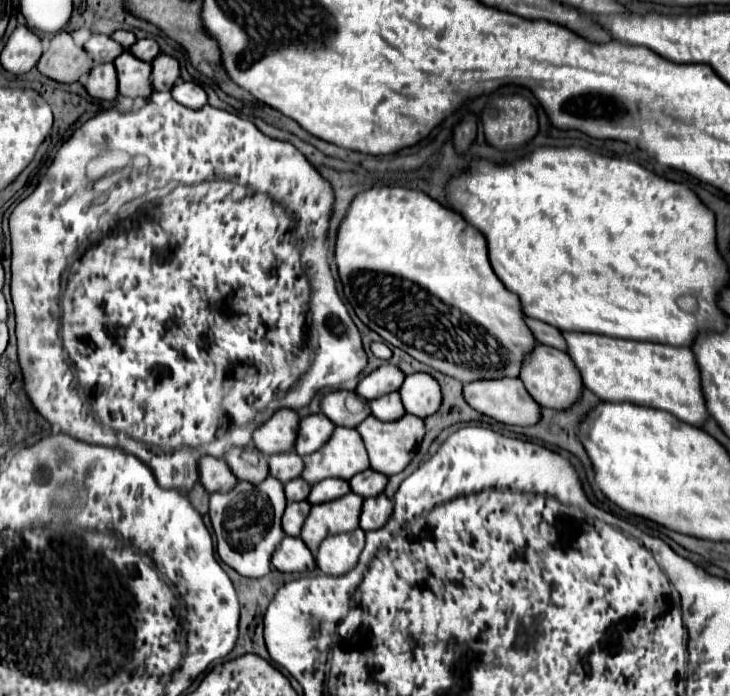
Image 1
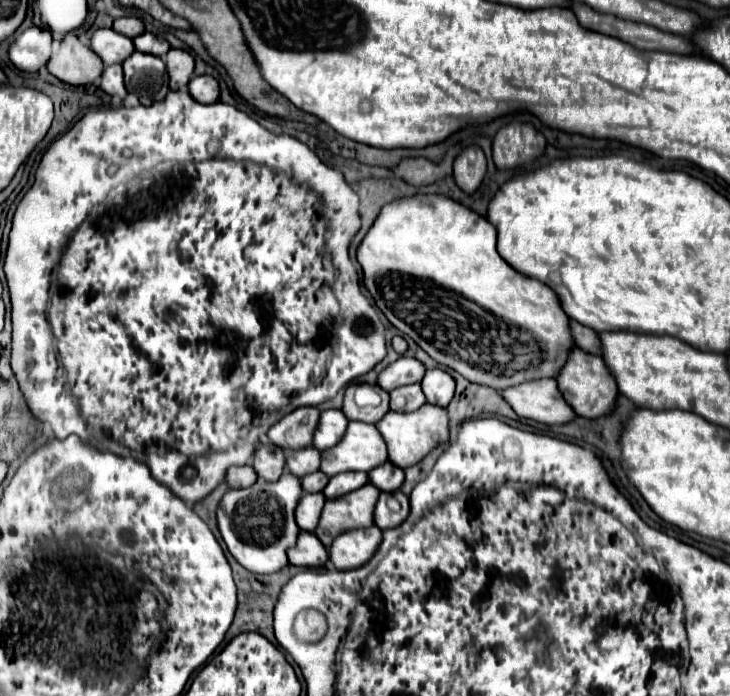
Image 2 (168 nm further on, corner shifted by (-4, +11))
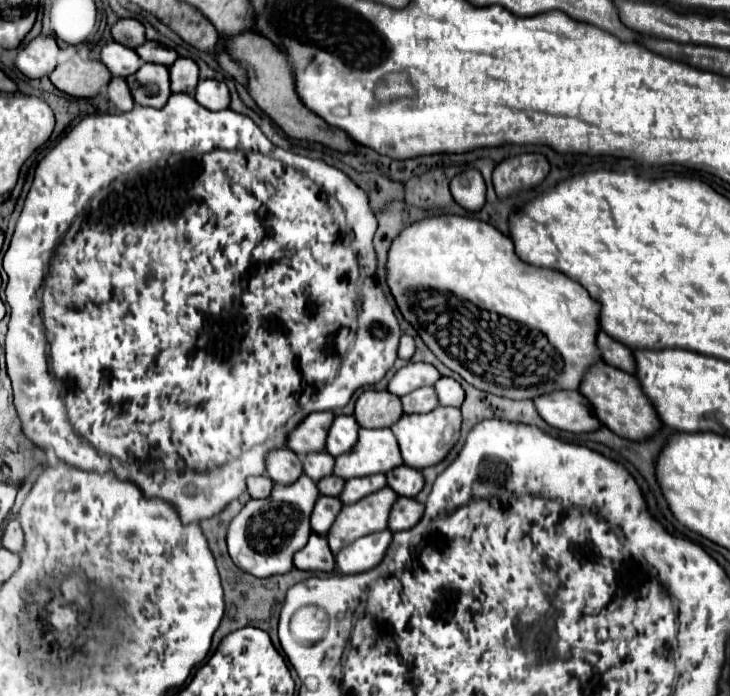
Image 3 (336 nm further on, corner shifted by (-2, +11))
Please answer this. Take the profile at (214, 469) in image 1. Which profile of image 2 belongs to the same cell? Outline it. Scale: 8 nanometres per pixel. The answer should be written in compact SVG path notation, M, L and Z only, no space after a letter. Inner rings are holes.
M233 466L227 470L227 478L225 482L229 484L229 488L249 488L249 484L255 484L257 480L257 472L251 466Z

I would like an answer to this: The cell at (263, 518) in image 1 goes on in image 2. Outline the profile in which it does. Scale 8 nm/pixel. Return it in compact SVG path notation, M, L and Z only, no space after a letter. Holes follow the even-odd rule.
M285 472L277 482L257 480L243 490L229 490L217 510L221 536L233 558L253 574L273 574L289 564L287 548L297 544L299 526L295 522L295 508L301 500L301 478Z

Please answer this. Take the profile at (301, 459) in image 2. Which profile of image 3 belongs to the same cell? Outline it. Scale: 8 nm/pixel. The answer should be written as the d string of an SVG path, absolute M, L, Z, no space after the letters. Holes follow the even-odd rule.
M321 450L321 452L311 452L311 454L303 456L301 464L303 464L303 472L315 482L315 480L321 480L323 476L331 474L335 458L329 452Z

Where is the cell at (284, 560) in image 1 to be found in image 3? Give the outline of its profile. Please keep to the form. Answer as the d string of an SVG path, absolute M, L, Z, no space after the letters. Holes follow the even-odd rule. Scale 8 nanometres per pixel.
M311 534L305 548L295 552L293 564L299 570L313 570L313 572L331 572L335 568L335 558L327 548L327 540L319 534Z

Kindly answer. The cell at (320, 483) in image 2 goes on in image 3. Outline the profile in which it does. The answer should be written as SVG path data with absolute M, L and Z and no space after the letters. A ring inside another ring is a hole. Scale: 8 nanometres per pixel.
M331 474L331 476L325 476L323 480L319 480L319 482L317 482L317 488L319 488L319 492L325 494L325 496L339 496L339 492L343 490L343 484L345 484L343 478Z

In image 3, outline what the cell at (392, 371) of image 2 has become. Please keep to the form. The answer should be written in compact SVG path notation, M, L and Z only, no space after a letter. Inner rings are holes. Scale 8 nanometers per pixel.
M409 362L393 374L387 390L391 390L391 394L395 396L405 396L407 392L413 392L419 386L433 386L437 378L439 372L435 366L425 362Z

